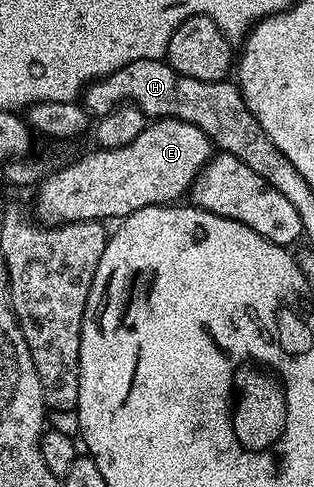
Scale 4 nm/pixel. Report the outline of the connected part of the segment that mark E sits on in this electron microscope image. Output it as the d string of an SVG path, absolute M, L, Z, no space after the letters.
M155 119L146 122L143 131L122 147L94 150L90 155L85 155L58 171L50 170L45 178L36 184L38 211L35 211L35 215L42 224L78 223L88 219L120 221L126 215L144 207L176 204L180 200L177 198L192 188L195 177L215 154L213 142L207 137L207 133L203 133L203 129L199 129L199 125L191 125L178 119Z

